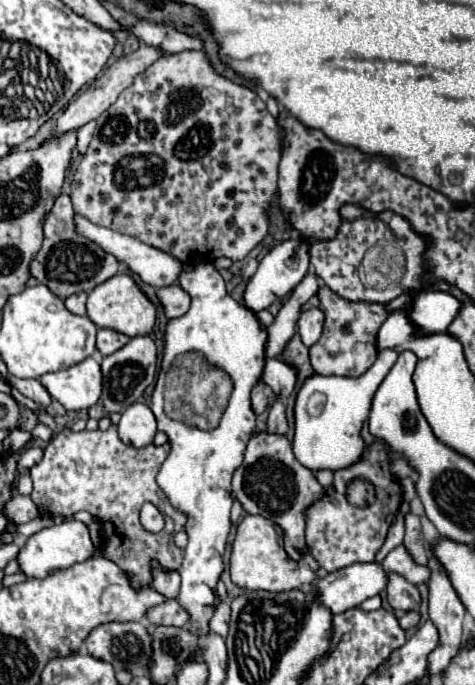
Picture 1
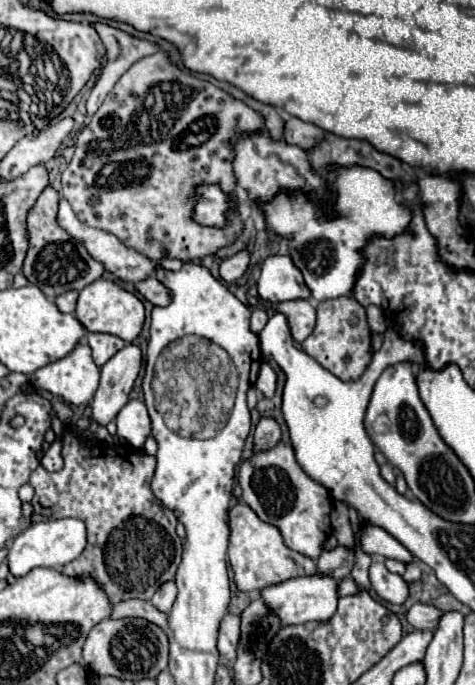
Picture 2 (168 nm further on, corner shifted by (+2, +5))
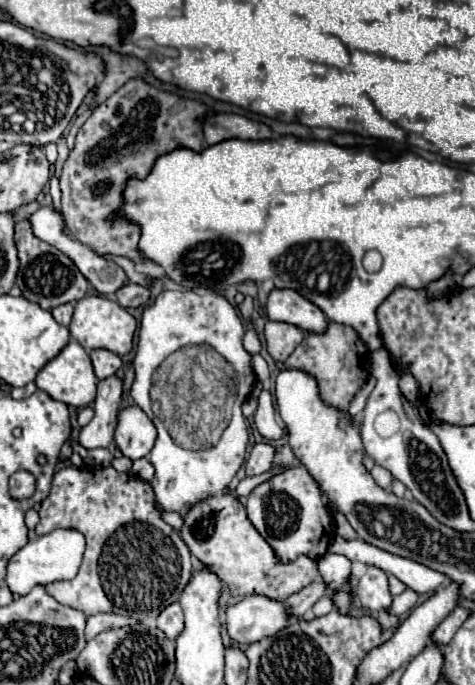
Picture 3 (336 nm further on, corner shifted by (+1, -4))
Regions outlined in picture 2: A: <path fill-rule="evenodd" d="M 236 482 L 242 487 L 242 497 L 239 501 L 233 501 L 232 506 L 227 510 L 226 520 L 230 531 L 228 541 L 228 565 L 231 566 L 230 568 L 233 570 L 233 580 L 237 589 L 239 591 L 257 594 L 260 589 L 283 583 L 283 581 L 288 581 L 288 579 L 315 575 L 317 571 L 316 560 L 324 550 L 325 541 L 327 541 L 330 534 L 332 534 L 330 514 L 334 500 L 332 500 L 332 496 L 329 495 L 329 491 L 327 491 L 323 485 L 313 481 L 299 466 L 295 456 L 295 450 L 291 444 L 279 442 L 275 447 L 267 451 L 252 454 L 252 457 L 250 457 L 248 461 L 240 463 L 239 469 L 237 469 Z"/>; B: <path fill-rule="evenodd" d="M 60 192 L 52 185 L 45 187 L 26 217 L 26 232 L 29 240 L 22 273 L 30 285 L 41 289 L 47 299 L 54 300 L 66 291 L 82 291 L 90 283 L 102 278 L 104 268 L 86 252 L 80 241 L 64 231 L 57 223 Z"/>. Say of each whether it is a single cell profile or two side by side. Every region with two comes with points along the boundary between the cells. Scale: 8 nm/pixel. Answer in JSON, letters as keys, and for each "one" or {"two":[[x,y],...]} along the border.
{"A":{"two":[[239,500],[262,520],[272,524],[288,546],[315,561]]},"B":"one"}

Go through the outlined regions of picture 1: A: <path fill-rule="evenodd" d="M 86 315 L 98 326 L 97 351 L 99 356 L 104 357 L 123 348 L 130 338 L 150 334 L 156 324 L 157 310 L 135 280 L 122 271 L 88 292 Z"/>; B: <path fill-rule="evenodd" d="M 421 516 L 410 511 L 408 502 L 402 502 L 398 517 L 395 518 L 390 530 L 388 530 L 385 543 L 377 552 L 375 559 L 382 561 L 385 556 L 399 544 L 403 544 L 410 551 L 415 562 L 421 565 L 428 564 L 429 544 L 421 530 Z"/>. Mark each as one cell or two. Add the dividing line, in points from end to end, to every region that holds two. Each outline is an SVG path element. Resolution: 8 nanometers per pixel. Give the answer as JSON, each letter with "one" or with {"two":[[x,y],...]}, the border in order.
{"A":{"two":[[98,328],[110,327],[124,333],[129,339]]},"B":{"two":[[409,510],[403,516],[403,543]]}}

